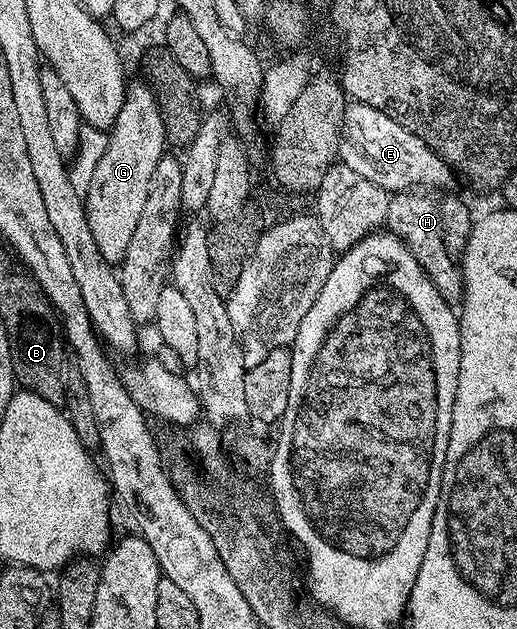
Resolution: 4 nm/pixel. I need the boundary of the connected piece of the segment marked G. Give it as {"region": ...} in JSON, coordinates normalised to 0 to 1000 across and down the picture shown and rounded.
{"region":[[[284,127],[255,129],[240,151],[228,188],[209,211],[207,237],[182,266],[174,297],[162,308],[164,340],[174,369],[190,390],[195,409],[211,418],[228,418],[244,405],[244,391],[267,361],[282,310],[290,310],[290,288],[298,285],[298,266],[321,246],[317,231],[327,229],[317,184]]]}

